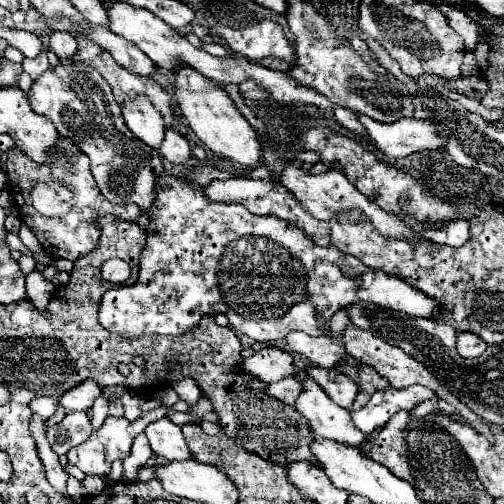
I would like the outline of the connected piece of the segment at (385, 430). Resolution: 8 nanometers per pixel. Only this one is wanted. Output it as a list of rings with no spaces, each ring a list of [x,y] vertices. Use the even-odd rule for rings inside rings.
[[[402,409],[396,415],[392,415],[390,421],[378,433],[378,437],[372,441],[370,457],[374,461],[386,465],[400,479],[406,479],[412,485],[416,485],[414,469],[412,469],[410,457],[408,457],[408,441],[404,435],[404,429],[408,423],[410,423],[408,411]]]

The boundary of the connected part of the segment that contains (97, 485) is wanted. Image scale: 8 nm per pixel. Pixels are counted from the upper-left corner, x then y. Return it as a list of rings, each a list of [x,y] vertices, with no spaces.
[[[84,477],[82,485],[86,487],[88,495],[94,495],[94,493],[100,493],[106,487],[106,481],[102,477]]]

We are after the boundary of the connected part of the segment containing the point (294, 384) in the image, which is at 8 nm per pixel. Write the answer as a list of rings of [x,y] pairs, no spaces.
[[[286,377],[286,379],[274,381],[264,389],[266,395],[270,395],[270,397],[274,397],[286,405],[294,405],[300,391],[302,391],[302,387],[300,387],[300,381],[296,377]]]

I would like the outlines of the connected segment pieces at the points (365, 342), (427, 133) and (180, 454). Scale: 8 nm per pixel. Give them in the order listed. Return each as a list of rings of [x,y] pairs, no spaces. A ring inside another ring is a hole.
[[[348,325],[344,331],[342,331],[342,343],[344,343],[344,349],[346,349],[346,353],[350,355],[350,357],[354,357],[356,361],[360,361],[360,363],[366,363],[366,365],[374,365],[374,369],[378,371],[378,373],[382,373],[390,383],[392,383],[392,387],[394,389],[404,389],[404,387],[408,387],[408,385],[414,385],[414,383],[418,383],[418,385],[424,385],[424,387],[428,387],[428,389],[432,389],[440,399],[444,399],[444,401],[448,401],[454,409],[456,409],[456,413],[464,419],[464,421],[468,421],[474,429],[478,429],[478,433],[482,433],[488,441],[494,441],[494,437],[492,437],[492,433],[490,433],[490,429],[488,429],[488,425],[486,425],[486,421],[484,419],[480,419],[476,413],[472,413],[462,401],[458,401],[444,385],[440,385],[438,383],[438,379],[424,367],[424,365],[420,365],[420,361],[416,361],[416,359],[412,359],[410,355],[406,355],[402,349],[398,349],[398,347],[394,347],[394,345],[390,345],[390,343],[386,343],[386,341],[382,341],[382,339],[378,339],[378,337],[374,337],[370,331],[364,331],[364,329],[358,329],[356,325]]]
[[[366,115],[356,117],[364,125],[372,147],[388,159],[408,157],[410,153],[426,149],[442,149],[444,145],[444,139],[436,135],[436,125],[430,125],[430,121],[402,117],[394,123],[380,123]]]
[[[168,417],[150,423],[144,433],[150,441],[152,451],[160,457],[164,457],[168,461],[174,461],[174,459],[180,461],[180,459],[192,457],[180,427],[176,423],[172,423]]]

